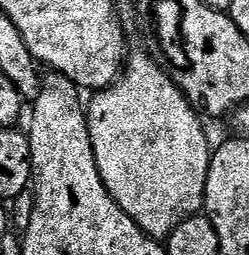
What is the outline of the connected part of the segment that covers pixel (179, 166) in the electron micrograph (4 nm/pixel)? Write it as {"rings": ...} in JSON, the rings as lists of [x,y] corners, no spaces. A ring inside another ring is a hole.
{"rings":[[[137,52],[128,57],[127,67],[124,69],[123,75],[112,88],[106,88],[98,91],[93,101],[88,101],[87,115],[89,118],[89,133],[91,134],[91,146],[95,154],[95,162],[99,166],[99,174],[103,178],[103,182],[107,186],[107,190],[111,194],[111,198],[115,198],[115,202],[124,212],[133,219],[148,236],[154,238],[167,238],[171,235],[180,224],[185,220],[189,220],[198,215],[205,207],[205,183],[207,182],[207,174],[209,173],[209,161],[211,159],[211,144],[209,148],[209,140],[205,137],[205,128],[201,125],[202,117],[196,108],[189,103],[183,93],[179,90],[179,86],[169,77],[168,72],[156,59],[153,60],[143,53]]]}

